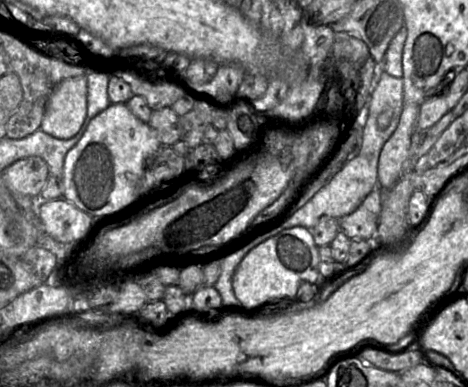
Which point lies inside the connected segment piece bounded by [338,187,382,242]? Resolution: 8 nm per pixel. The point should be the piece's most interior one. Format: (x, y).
(362, 224)

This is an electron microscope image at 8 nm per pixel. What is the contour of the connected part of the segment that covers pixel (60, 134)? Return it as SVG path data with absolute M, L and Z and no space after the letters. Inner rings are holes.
M87 77L64 79L49 94L40 129L57 139L70 139L82 127L87 111Z

